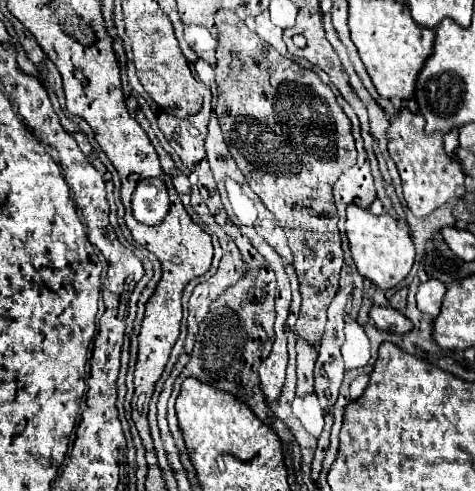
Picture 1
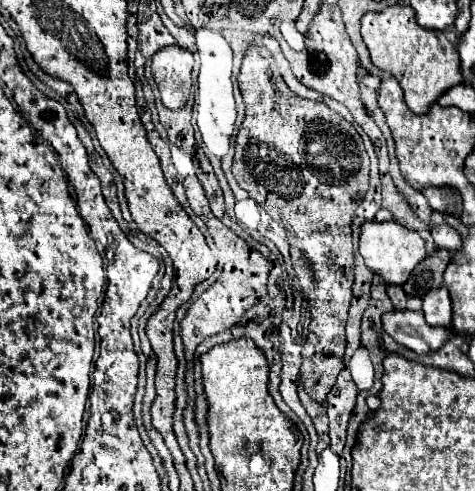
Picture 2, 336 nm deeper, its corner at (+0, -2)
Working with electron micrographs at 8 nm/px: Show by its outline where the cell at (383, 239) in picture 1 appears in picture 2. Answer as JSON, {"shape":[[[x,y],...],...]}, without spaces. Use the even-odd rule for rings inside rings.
{"shape":[[[364,221],[360,229],[360,255],[364,257],[366,265],[388,285],[404,285],[418,261],[424,259],[426,247],[424,239],[416,231],[410,231],[396,221]]]}

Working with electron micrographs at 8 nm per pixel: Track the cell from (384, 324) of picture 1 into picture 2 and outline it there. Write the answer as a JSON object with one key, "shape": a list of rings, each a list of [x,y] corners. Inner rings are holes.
{"shape":[[[390,311],[382,315],[382,323],[394,341],[420,355],[440,349],[450,337],[446,327],[426,325],[422,311]]]}

